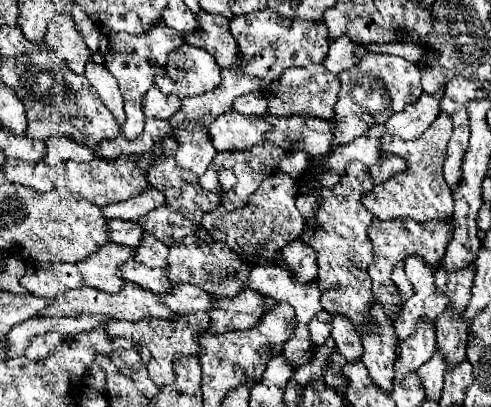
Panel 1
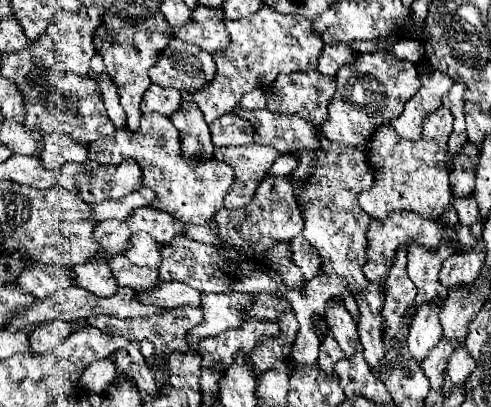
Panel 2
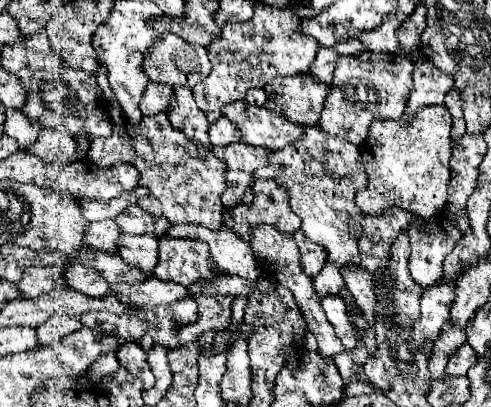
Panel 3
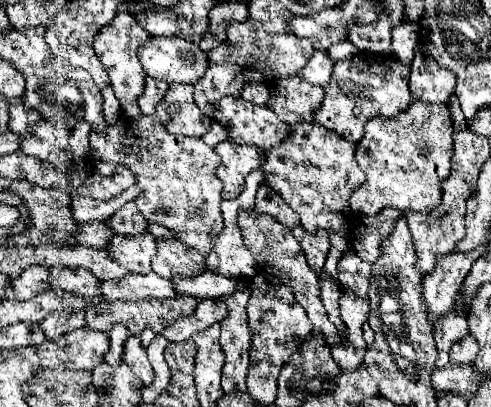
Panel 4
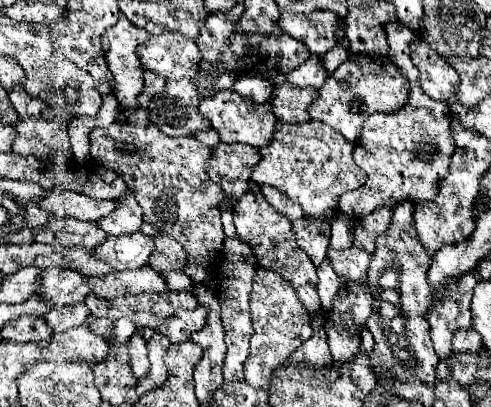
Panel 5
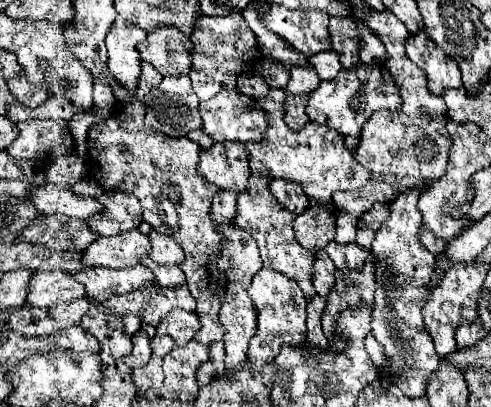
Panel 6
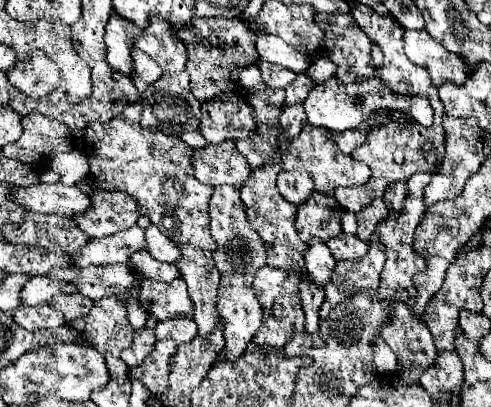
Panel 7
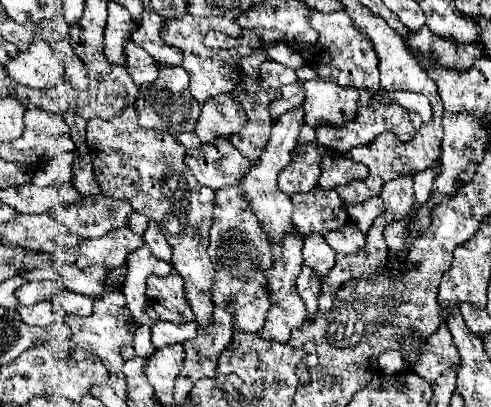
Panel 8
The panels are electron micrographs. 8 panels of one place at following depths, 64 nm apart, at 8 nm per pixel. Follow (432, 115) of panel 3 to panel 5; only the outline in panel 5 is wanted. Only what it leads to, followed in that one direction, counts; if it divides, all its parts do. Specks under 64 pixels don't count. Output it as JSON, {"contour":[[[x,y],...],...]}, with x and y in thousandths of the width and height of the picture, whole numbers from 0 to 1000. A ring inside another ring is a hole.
{"contour":[[[815,54],[782,59],[782,79],[794,113],[790,143],[831,192],[835,226],[831,251],[823,256],[823,265],[815,265],[815,275],[766,275],[741,300],[741,319],[721,359],[721,393],[737,418],[745,418],[749,447],[729,467],[705,472],[688,486],[692,516],[725,536],[741,531],[745,521],[762,521],[774,506],[798,511],[807,506],[807,496],[827,486],[835,486],[843,501],[864,501],[880,491],[880,482],[888,482],[892,447],[912,428],[912,403],[925,364],[916,334],[912,256],[864,236],[855,216],[855,177],[835,147],[831,118],[839,98],[847,98],[847,84]]]}

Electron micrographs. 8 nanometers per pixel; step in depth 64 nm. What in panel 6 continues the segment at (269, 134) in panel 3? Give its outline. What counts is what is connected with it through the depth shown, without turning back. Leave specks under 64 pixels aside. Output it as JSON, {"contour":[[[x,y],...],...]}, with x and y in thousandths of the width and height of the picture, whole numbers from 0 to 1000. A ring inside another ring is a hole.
{"contour":[[[456,221],[456,226],[440,231],[432,246],[407,251],[407,285],[411,285],[415,324],[436,349],[464,349],[464,344],[513,349],[513,344],[530,344],[534,324],[546,314],[542,285],[525,265],[525,256],[509,236],[489,231],[485,221]]]}

